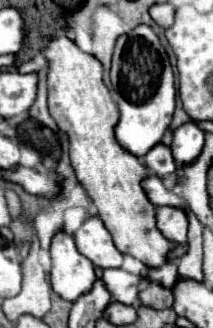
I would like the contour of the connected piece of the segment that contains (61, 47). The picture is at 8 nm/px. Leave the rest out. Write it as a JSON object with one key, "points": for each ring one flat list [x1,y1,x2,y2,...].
{"points":[[55,37,45,47,47,59,47,101,57,127,69,137,69,157,77,181,97,207,97,213,111,233,117,249,145,263,161,267,167,261,171,243,161,237,155,225,155,207,141,189,141,177,149,169,131,153,125,153,113,137,117,105,103,83,103,65,97,57,81,51,69,37]]}

